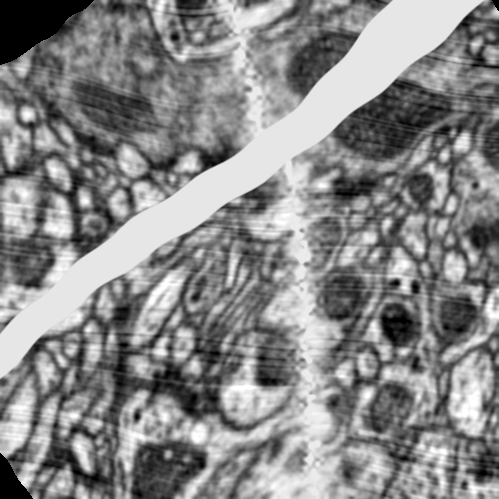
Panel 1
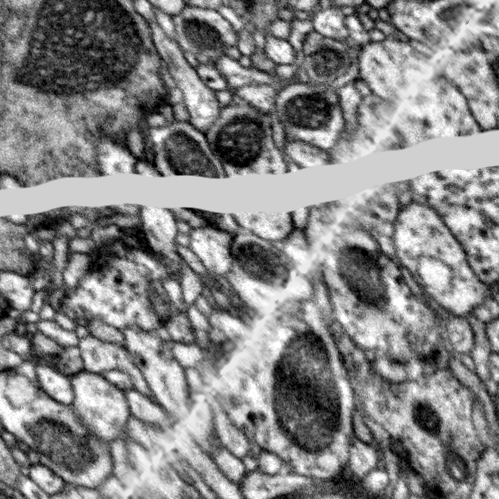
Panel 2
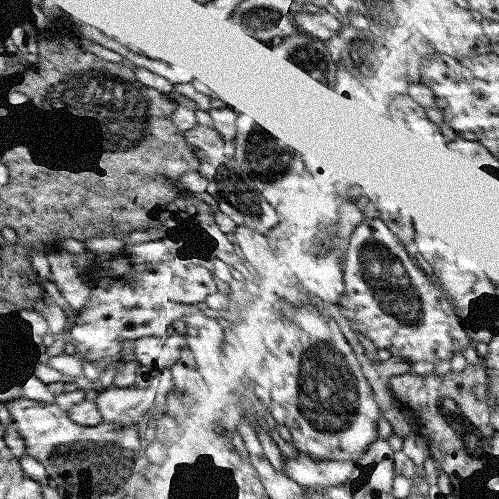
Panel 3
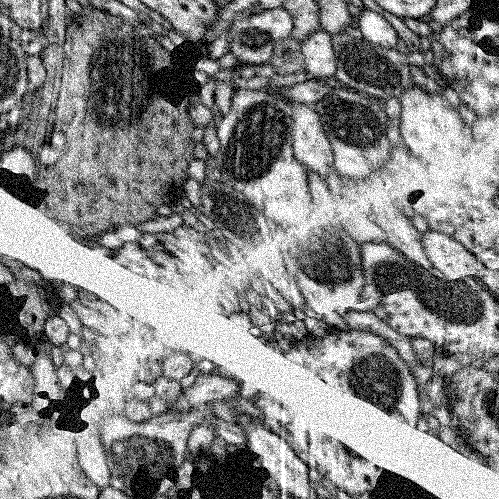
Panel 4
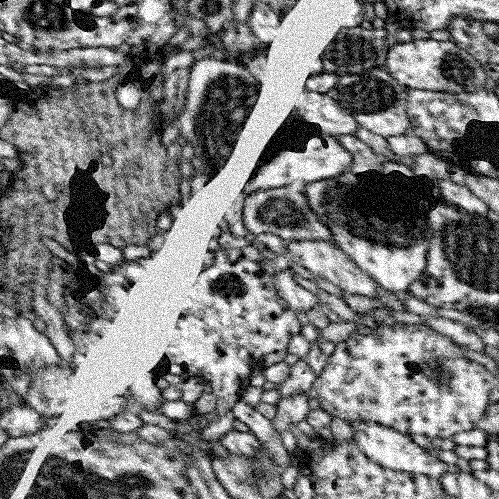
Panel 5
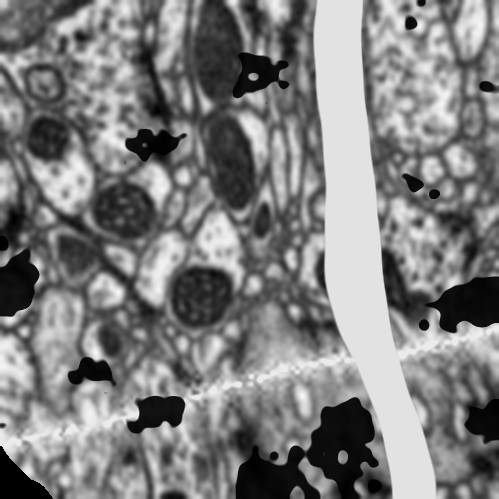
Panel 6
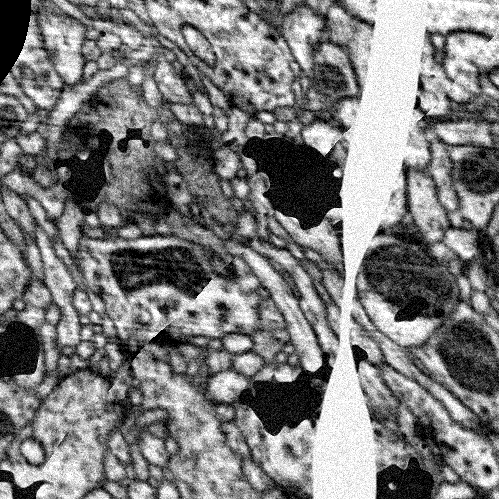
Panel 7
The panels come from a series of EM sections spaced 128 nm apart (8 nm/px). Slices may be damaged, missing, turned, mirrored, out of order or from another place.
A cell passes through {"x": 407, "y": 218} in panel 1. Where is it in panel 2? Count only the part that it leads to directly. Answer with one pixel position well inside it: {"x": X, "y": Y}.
{"x": 237, "y": 76}

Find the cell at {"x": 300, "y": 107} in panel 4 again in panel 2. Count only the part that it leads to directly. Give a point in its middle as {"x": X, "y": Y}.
{"x": 312, "y": 159}

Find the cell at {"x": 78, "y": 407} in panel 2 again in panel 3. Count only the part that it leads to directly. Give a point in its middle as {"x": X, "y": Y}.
{"x": 128, "y": 407}

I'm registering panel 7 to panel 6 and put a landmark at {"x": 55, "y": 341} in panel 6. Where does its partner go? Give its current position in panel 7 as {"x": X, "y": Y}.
{"x": 363, "y": 44}

